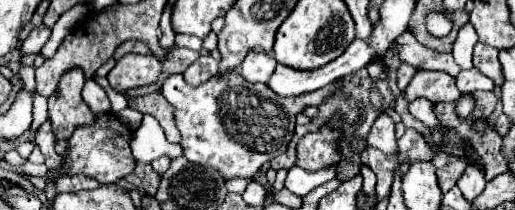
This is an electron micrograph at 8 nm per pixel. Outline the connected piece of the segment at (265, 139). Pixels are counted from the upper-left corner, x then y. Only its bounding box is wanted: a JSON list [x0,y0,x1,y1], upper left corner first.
[163,71,339,181]

